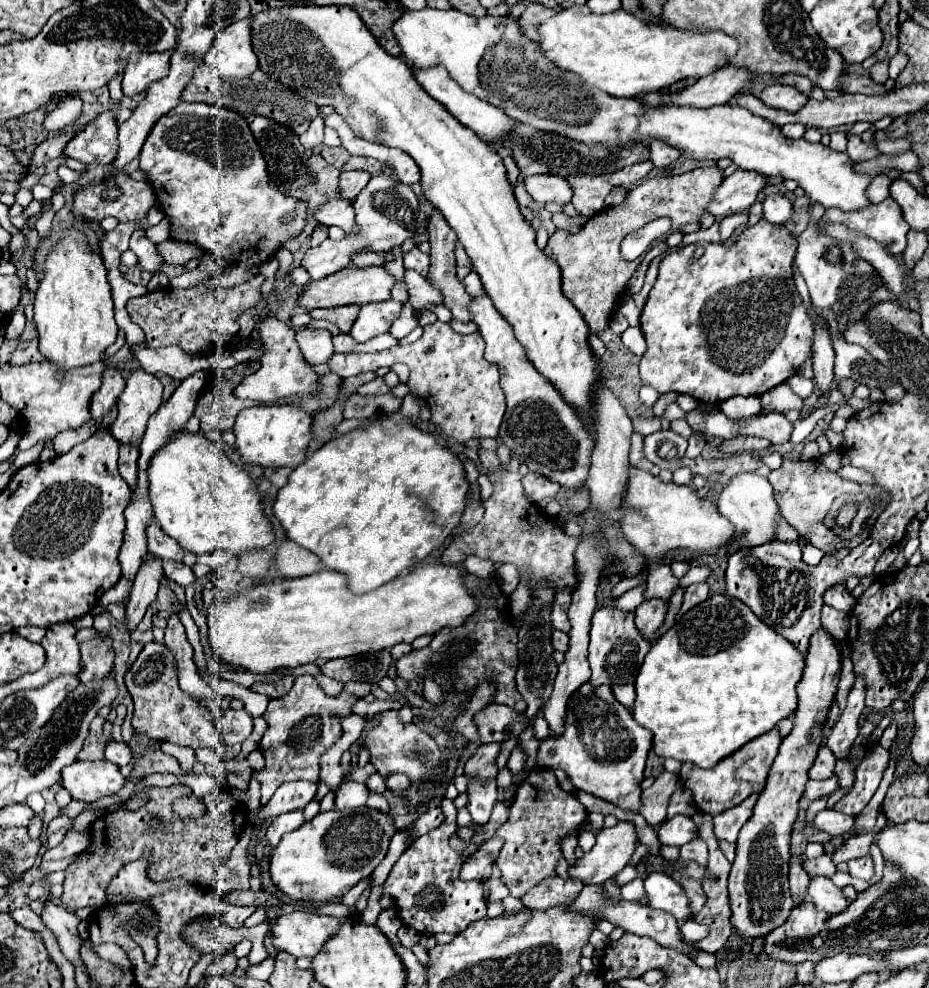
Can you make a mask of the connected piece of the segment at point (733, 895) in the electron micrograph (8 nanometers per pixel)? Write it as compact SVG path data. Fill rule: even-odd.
M822 627L816 629L812 633L810 639L810 647L806 653L806 667L804 667L804 677L798 683L798 709L794 715L794 729L792 733L782 741L780 745L780 753L770 769L768 775L768 783L764 787L764 791L758 797L758 803L754 807L754 815L752 819L742 827L740 837L736 841L736 859L732 863L732 871L730 871L730 879L728 879L728 891L730 891L730 907L732 907L732 927L736 929L736 933L740 937L760 937L766 935L770 931L774 931L776 927L780 927L792 907L792 895L790 895L790 887L788 887L788 867L790 867L790 833L792 833L792 825L798 817L798 801L804 793L806 781L808 781L808 767L812 767L816 751L820 747L822 741L822 725L824 719L828 717L828 711L834 703L834 695L836 695L836 687L838 687L838 679L840 679L840 649L838 643L832 639L832 635L828 635L828 631L824 631Z

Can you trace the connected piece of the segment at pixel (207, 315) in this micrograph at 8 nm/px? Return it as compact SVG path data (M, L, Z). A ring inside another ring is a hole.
M258 273L242 287L232 289L214 289L208 291L204 283L190 289L168 289L168 291L154 291L142 297L130 299L126 303L126 311L130 319L140 325L146 333L146 347L164 347L164 345L178 345L190 355L202 355L210 349L224 349L224 343L230 343L230 337L238 333L238 315L254 307L260 301L260 285L264 283L264 275Z

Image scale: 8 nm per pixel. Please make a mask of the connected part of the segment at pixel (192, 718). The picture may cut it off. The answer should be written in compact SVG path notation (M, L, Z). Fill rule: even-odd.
M146 643L138 659L128 669L124 681L134 701L132 727L138 733L156 741L168 741L190 749L216 747L222 741L214 727L214 713L206 705L196 703L188 693L180 691L176 681L176 661L164 643Z

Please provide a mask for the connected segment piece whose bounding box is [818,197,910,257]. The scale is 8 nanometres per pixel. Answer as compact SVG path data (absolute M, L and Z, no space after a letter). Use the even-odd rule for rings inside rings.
M888 197L878 205L862 207L860 211L840 211L840 209L826 209L818 225L826 223L842 223L848 229L862 233L876 243L880 243L888 253L894 257L902 255L906 249L906 233L908 223L902 219L902 211L898 203Z

